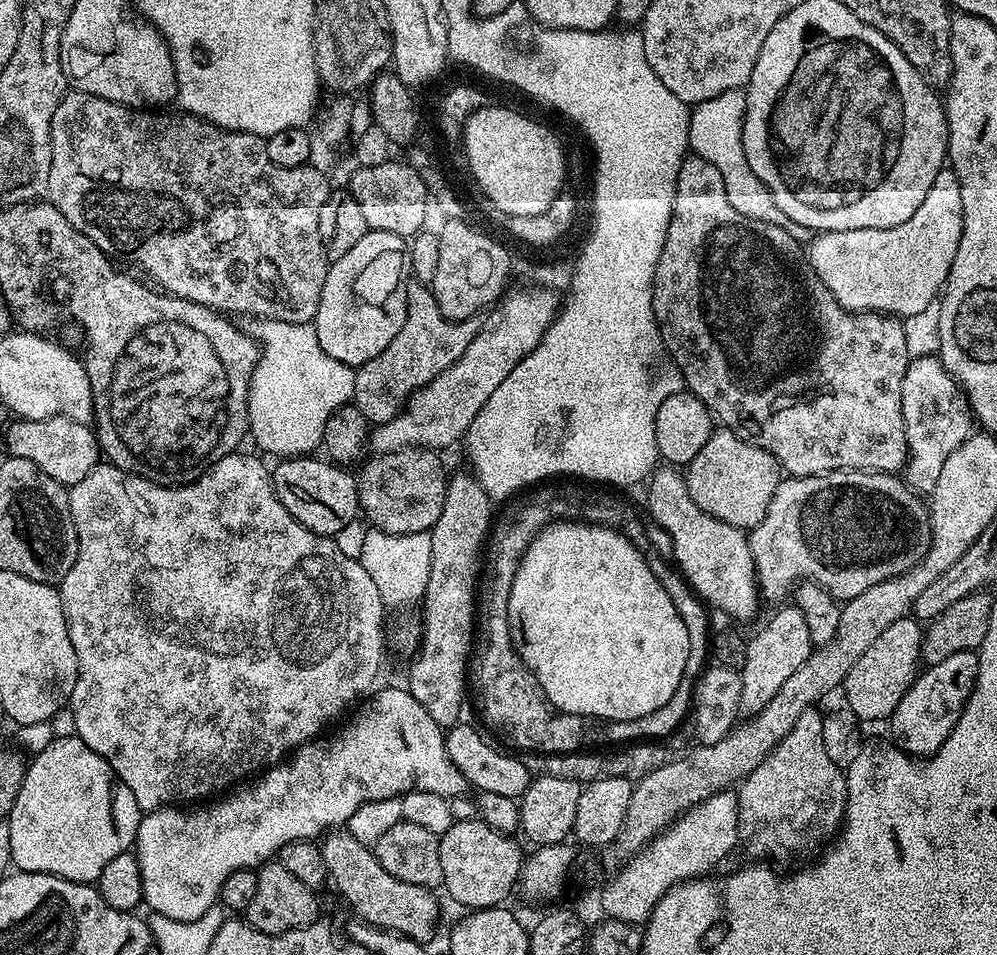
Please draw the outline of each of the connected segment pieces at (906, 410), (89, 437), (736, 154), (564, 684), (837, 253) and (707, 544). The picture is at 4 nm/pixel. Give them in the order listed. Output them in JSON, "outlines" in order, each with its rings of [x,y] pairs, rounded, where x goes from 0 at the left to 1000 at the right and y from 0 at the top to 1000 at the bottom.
{"outlines":[[[[942,372],[912,376],[911,386],[905,396],[905,438],[911,464],[909,506],[920,517],[933,517],[945,496],[949,480],[964,469],[977,448],[971,416],[962,400],[948,387]]],[[[55,436],[41,440],[16,438],[8,446],[8,453],[4,457],[4,465],[8,468],[7,476],[34,484],[38,492],[50,496],[50,501],[65,509],[82,505],[82,501],[86,501],[86,496],[90,496],[90,492],[94,492],[96,487],[101,485],[100,464],[96,462],[95,451],[88,444],[79,444],[70,438]]],[[[746,92],[728,94],[708,107],[697,110],[693,114],[691,156],[697,162],[708,165],[708,170],[712,170],[712,174],[719,176],[720,182],[724,182],[724,192],[728,194],[728,207],[732,207],[732,216],[736,216],[740,224],[748,224],[748,228],[756,228],[769,235],[786,235],[784,220],[780,220],[772,199],[762,190],[760,182],[752,178],[752,170],[748,170],[744,153],[747,115]]],[[[563,545],[551,548],[539,558],[523,583],[515,603],[511,620],[510,653],[518,684],[524,689],[527,697],[538,707],[538,713],[544,718],[554,740],[561,741],[563,746],[573,746],[576,750],[599,750],[602,756],[644,752],[644,748],[652,748],[660,743],[660,739],[668,739],[668,735],[676,731],[676,723],[680,723],[680,714],[684,714],[684,702],[688,702],[688,689],[692,689],[692,664],[688,664],[688,651],[684,651],[680,639],[676,639],[672,622],[668,622],[664,609],[656,605],[652,593],[648,593],[646,581],[623,557],[616,553],[607,553],[605,549]]],[[[948,174],[941,182],[941,186],[937,186],[937,195],[933,195],[933,203],[929,203],[929,207],[925,207],[925,216],[921,216],[921,220],[917,220],[917,224],[913,224],[913,228],[909,228],[909,232],[905,232],[896,239],[870,239],[869,241],[845,241],[844,243],[824,243],[817,248],[818,252],[814,257],[809,257],[808,272],[812,277],[813,284],[823,293],[821,296],[832,307],[836,314],[839,314],[845,321],[850,323],[853,327],[881,327],[884,329],[894,329],[900,333],[908,333],[913,330],[927,325],[933,316],[940,313],[944,309],[947,296],[951,294],[953,287],[953,279],[957,274],[957,266],[961,266],[961,253],[965,249],[965,195],[961,195],[961,186],[955,181],[954,175]]],[[[674,488],[659,489],[648,507],[650,510],[650,536],[658,543],[659,551],[674,564],[675,579],[673,578],[673,581],[676,583],[677,594],[707,634],[713,635],[715,638],[718,636],[720,640],[727,641],[734,649],[756,648],[758,640],[761,639],[762,632],[764,634],[764,625],[747,554],[737,553],[708,538],[708,534],[701,532],[696,526],[696,521],[692,521],[692,513],[688,509],[686,498],[678,494],[681,493]]]]}

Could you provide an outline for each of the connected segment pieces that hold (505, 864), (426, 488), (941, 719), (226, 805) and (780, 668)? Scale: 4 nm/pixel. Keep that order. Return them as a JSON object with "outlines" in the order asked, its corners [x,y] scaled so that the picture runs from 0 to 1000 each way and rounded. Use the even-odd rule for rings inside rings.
{"outlines":[[[[458,858],[441,876],[441,893],[443,894],[443,927],[444,933],[449,933],[449,938],[457,947],[462,947],[465,953],[480,953],[482,951],[496,951],[505,948],[506,942],[514,934],[514,929],[519,929],[522,919],[522,910],[526,908],[527,893],[522,893],[520,885],[514,881],[515,876],[508,871],[501,871],[491,866],[486,859]]],[[[400,469],[398,473],[382,473],[374,476],[373,483],[359,494],[357,508],[361,523],[361,536],[370,545],[372,552],[389,561],[406,561],[420,557],[432,558],[439,547],[439,538],[443,538],[443,530],[447,521],[449,505],[445,486],[440,482],[436,472],[427,469]]],[[[962,683],[945,689],[945,693],[932,695],[920,707],[918,714],[905,727],[905,735],[895,745],[893,759],[899,782],[916,794],[930,794],[937,791],[949,777],[953,764],[961,756],[969,735],[979,717],[983,689],[979,683]]],[[[405,718],[376,725],[356,742],[357,751],[346,762],[339,763],[334,771],[326,770],[301,780],[288,798],[268,805],[249,819],[254,821],[238,824],[204,844],[190,845],[193,846],[190,850],[184,850],[186,847],[181,844],[170,844],[157,850],[143,851],[134,885],[142,915],[143,946],[149,947],[157,959],[195,965],[203,961],[207,953],[218,950],[223,924],[227,924],[235,911],[260,910],[261,906],[270,904],[287,882],[317,880],[330,869],[348,864],[351,852],[367,840],[402,835],[407,829],[419,827],[450,836],[463,832],[467,826],[463,806],[451,798],[445,776],[446,763],[427,748],[427,739],[423,739],[423,735],[419,735]]],[[[796,635],[780,638],[774,649],[768,650],[766,658],[752,666],[749,673],[747,695],[740,701],[744,710],[742,746],[757,748],[772,735],[772,731],[776,731],[776,727],[780,727],[780,718],[784,718],[784,714],[788,714],[788,710],[808,693],[808,689],[812,689],[816,675],[804,643]]]]}

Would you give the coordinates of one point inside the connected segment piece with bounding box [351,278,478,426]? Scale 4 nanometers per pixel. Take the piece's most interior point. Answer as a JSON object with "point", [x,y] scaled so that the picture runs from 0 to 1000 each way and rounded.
{"point":[429,359]}

